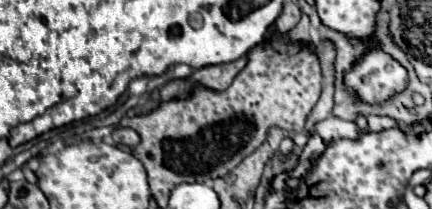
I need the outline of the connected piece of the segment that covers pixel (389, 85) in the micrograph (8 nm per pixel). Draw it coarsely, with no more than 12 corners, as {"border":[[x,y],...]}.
{"border":[[378,47],[344,73],[362,103],[406,89],[408,71]]}

